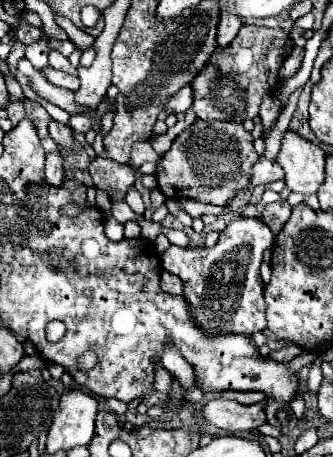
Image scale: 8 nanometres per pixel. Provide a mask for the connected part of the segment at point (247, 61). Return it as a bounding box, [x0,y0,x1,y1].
[192,25,290,123]

